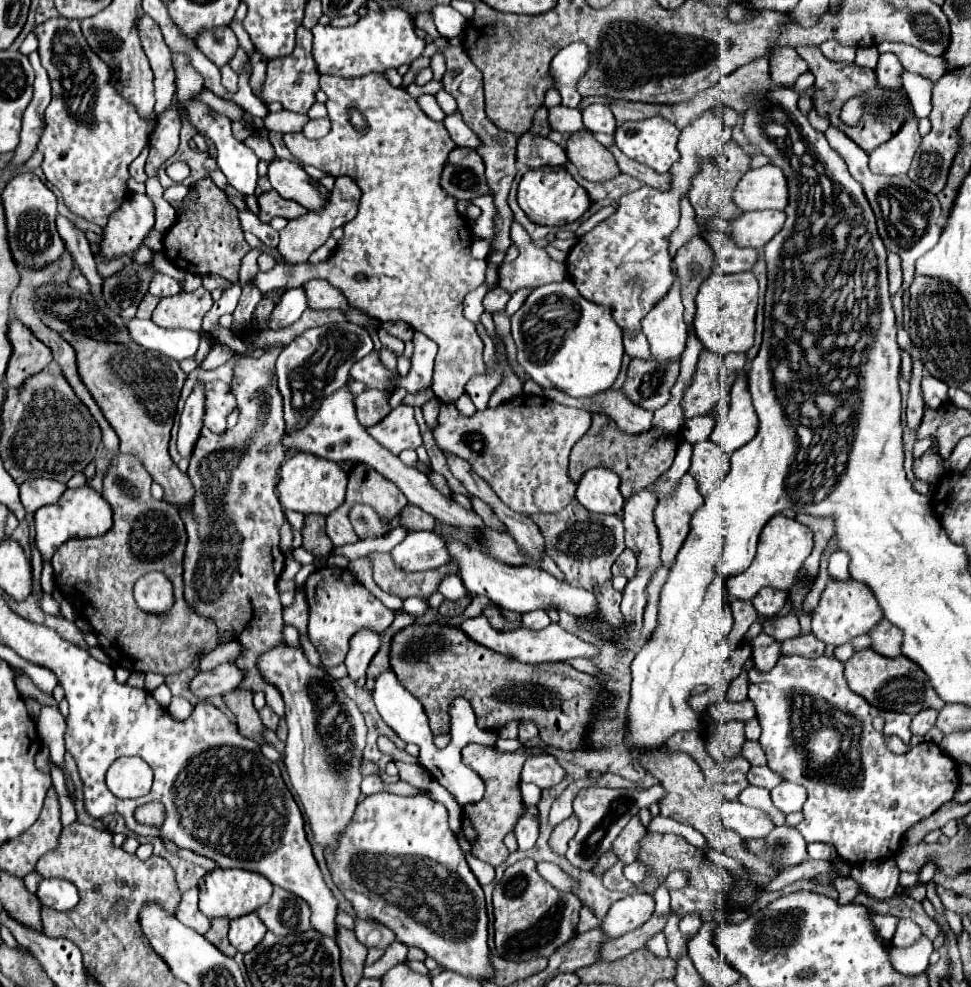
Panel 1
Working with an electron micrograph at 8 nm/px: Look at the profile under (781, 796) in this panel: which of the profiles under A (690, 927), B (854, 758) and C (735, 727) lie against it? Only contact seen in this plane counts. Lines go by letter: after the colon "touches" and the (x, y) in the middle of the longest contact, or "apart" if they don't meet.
A: apart
B: touches (804, 788)
C: apart

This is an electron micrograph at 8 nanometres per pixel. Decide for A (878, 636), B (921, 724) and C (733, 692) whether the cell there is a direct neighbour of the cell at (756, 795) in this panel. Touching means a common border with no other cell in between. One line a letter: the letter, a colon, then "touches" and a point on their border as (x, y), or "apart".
A: apart
B: apart
C: apart

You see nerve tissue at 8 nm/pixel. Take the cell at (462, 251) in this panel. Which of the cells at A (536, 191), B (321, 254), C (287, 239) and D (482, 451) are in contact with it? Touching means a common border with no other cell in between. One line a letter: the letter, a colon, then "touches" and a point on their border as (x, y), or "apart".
A: apart
B: touches (327, 258)
C: touches (360, 195)
D: touches (447, 400)

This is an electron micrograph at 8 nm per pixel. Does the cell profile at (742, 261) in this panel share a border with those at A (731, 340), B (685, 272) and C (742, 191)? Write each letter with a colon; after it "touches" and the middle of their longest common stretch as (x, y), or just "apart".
A: touches (731, 273)
B: touches (710, 248)
C: apart

